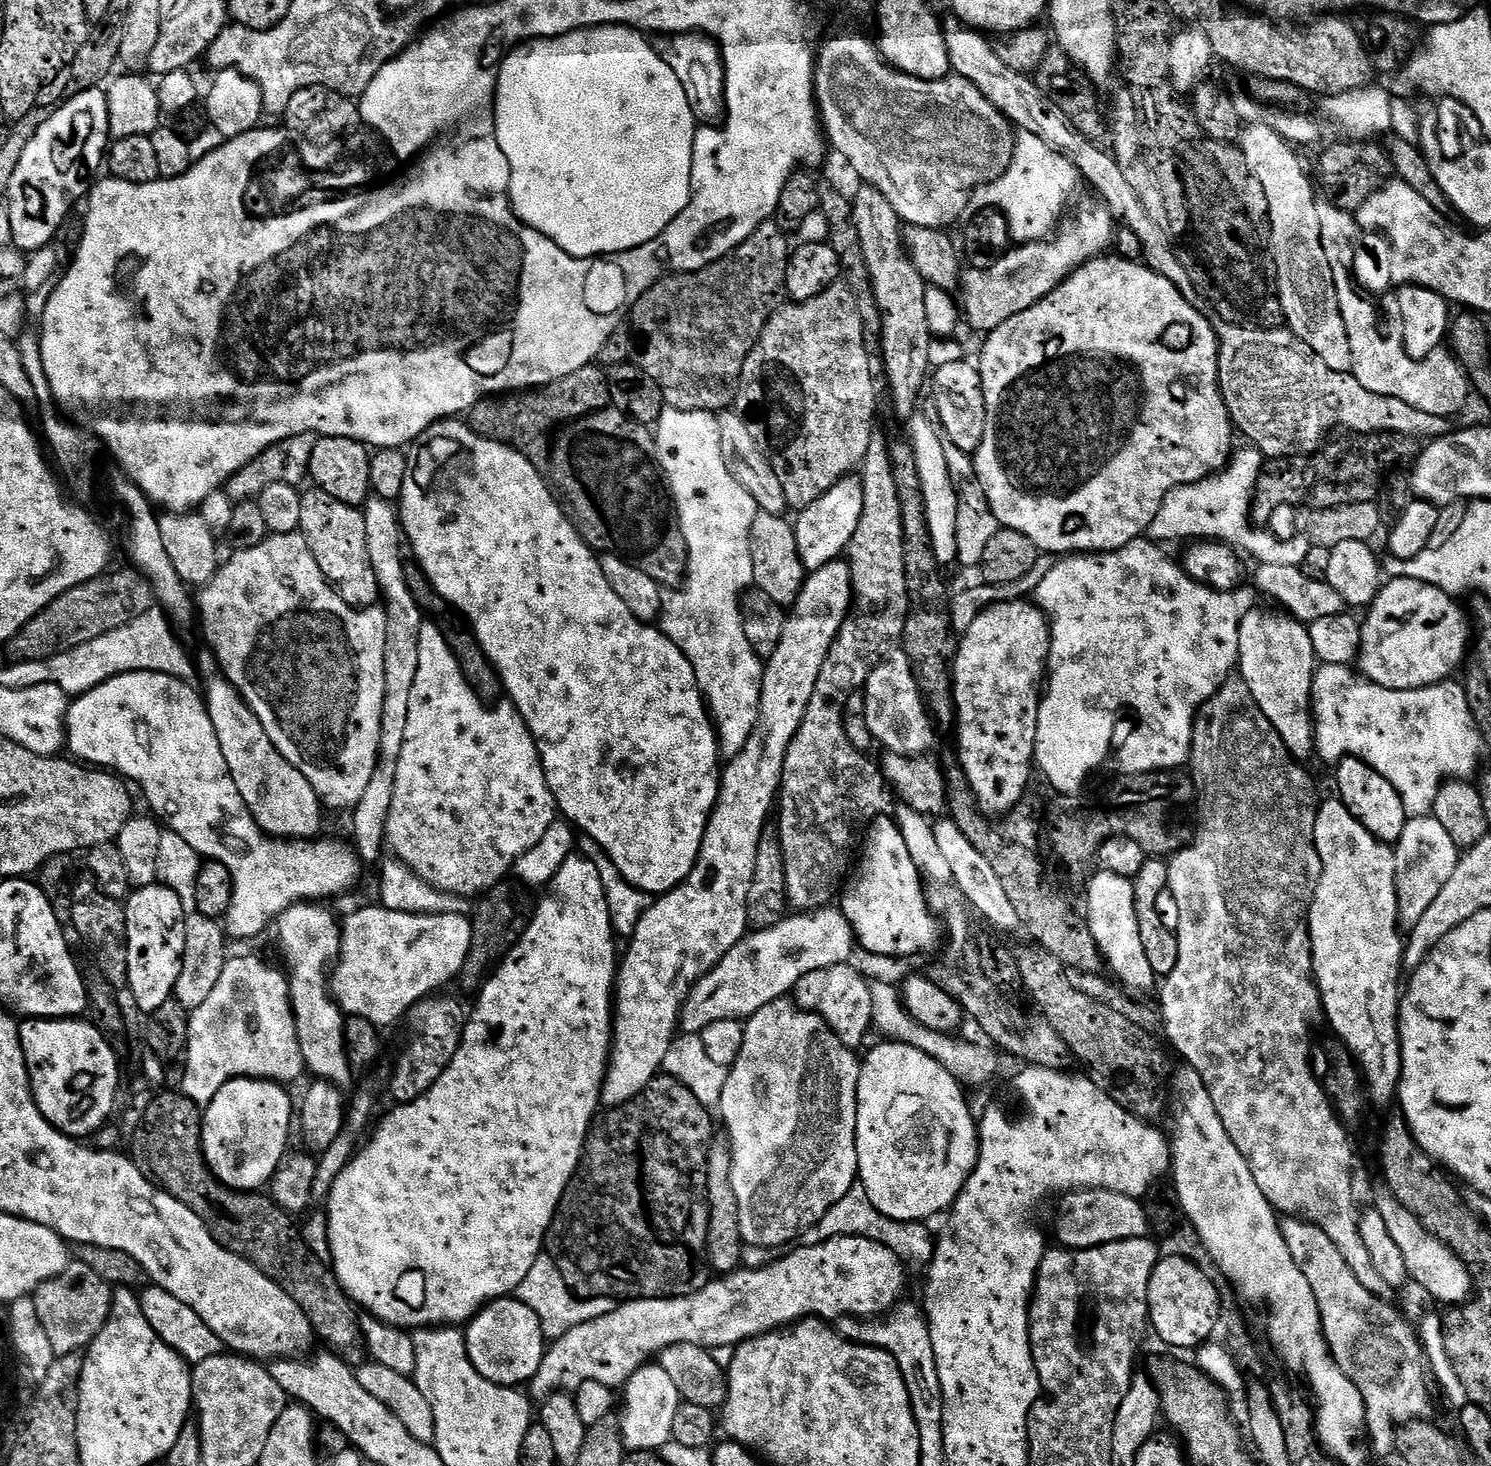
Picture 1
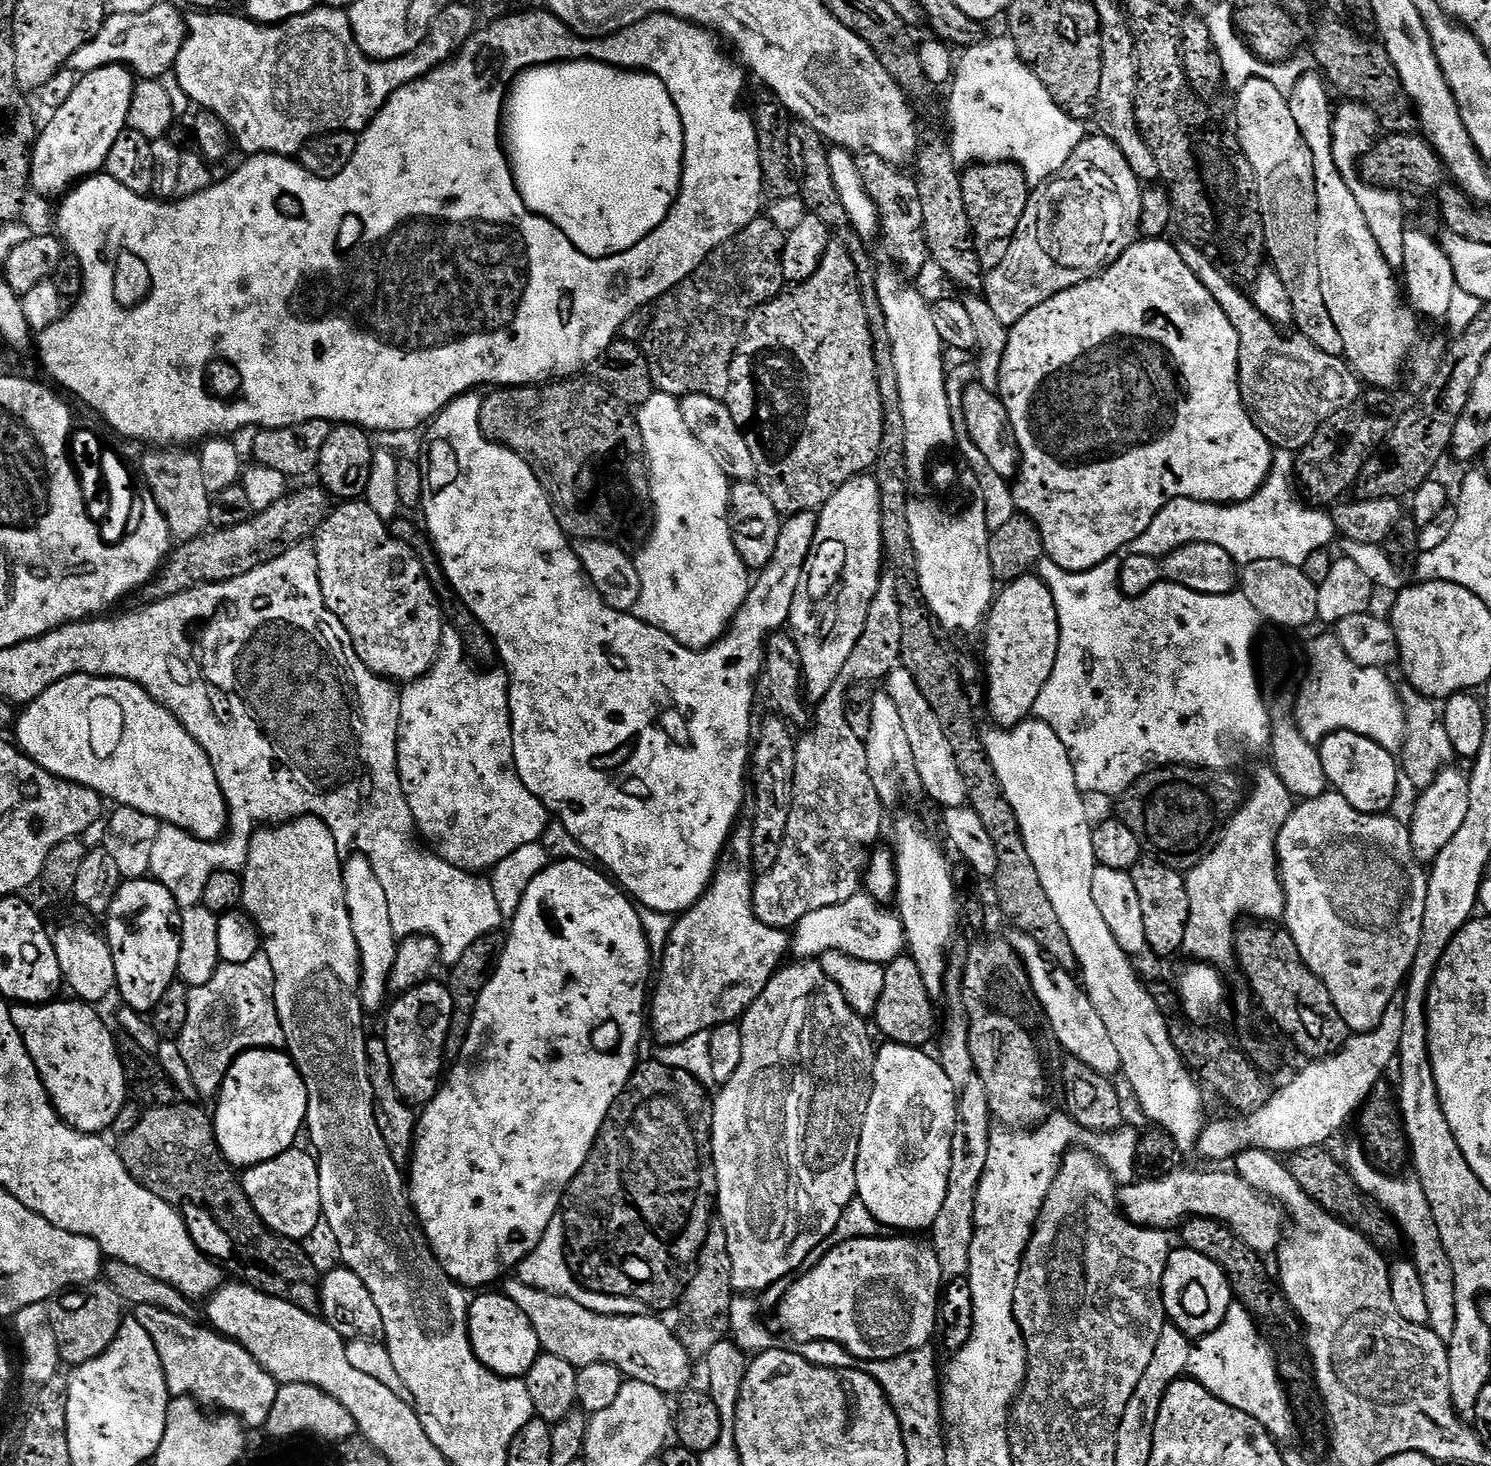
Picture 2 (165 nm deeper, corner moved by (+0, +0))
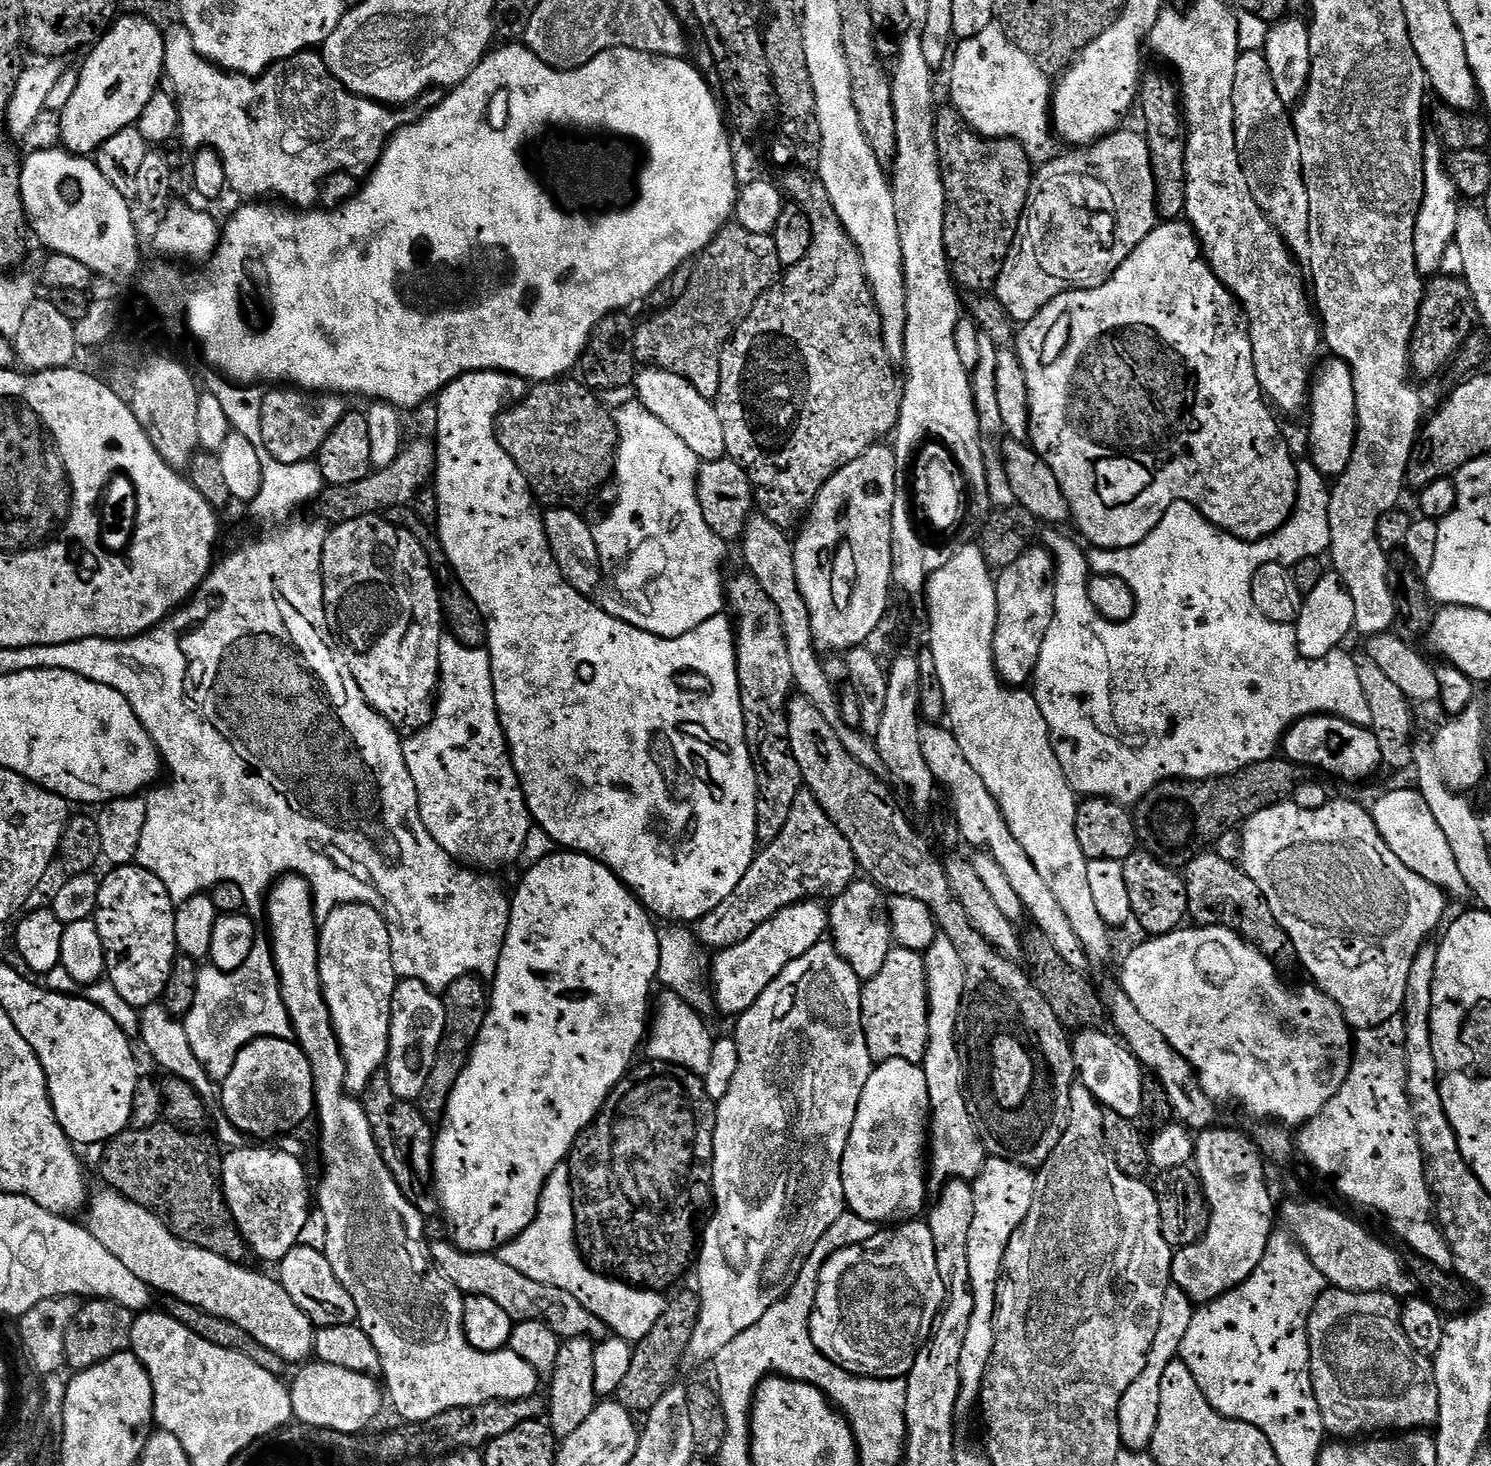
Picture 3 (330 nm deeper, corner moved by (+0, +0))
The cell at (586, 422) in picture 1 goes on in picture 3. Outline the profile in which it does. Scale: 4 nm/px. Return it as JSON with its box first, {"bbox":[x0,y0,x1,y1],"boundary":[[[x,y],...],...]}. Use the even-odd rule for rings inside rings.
{"bbox":[496,378,620,508],"boundary":[[[561,378],[547,382],[536,382],[525,396],[519,397],[513,406],[505,407],[496,422],[496,437],[527,478],[533,497],[548,508],[571,508],[579,500],[592,496],[604,483],[613,479],[616,470],[616,449],[620,447],[620,435],[616,429],[616,418],[604,409],[601,398],[579,379]]]}

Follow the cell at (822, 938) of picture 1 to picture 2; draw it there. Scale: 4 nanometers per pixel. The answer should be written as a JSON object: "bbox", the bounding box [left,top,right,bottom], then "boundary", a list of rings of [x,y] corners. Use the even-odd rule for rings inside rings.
{"bbox":[790,894,905,966],"boundary":[[[857,894],[838,906],[826,906],[806,914],[790,932],[790,952],[793,957],[808,962],[828,952],[841,952],[862,962],[881,966],[893,964],[905,951],[904,924],[895,911],[879,912],[871,896]]]}

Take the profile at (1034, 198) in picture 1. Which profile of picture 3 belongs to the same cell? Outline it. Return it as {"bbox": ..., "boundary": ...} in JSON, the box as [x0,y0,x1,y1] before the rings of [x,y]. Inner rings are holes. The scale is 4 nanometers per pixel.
{"bbox":[950,23,1058,166],"boundary":[[[999,23],[988,24],[974,38],[960,40],[955,45],[951,66],[950,104],[971,128],[990,140],[1016,140],[1040,166],[1057,155],[1058,140],[1050,115],[1054,91],[1050,77],[1008,39]]]}

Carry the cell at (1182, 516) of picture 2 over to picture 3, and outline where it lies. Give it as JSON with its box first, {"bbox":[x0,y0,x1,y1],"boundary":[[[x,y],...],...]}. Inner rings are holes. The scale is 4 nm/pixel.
{"bbox":[1034,470,1371,806],"boundary":[[[1304,470],[1296,473],[1296,505],[1292,511],[1292,517],[1281,526],[1274,534],[1270,534],[1261,540],[1239,540],[1237,536],[1232,536],[1229,532],[1223,532],[1220,528],[1216,528],[1213,524],[1205,518],[1201,512],[1193,506],[1190,502],[1179,500],[1170,505],[1166,510],[1166,514],[1158,522],[1158,526],[1154,526],[1154,530],[1150,530],[1150,534],[1146,534],[1146,538],[1142,538],[1142,542],[1138,542],[1133,548],[1097,548],[1089,551],[1088,560],[1084,557],[1084,552],[1067,536],[1066,533],[1060,532],[1059,527],[1048,526],[1042,532],[1043,547],[1048,549],[1052,560],[1056,563],[1056,589],[1054,590],[1054,614],[1050,622],[1050,630],[1046,630],[1046,638],[1042,642],[1042,654],[1038,654],[1038,666],[1034,673],[1034,695],[1038,706],[1042,710],[1042,718],[1046,718],[1046,726],[1048,732],[1052,735],[1052,745],[1054,746],[1054,754],[1058,758],[1058,762],[1064,771],[1064,777],[1068,779],[1068,784],[1073,792],[1079,794],[1081,797],[1087,798],[1089,796],[1107,796],[1109,800],[1117,800],[1120,804],[1125,806],[1135,806],[1140,803],[1140,800],[1145,794],[1151,790],[1156,784],[1160,784],[1164,780],[1212,780],[1215,776],[1230,776],[1233,772],[1240,772],[1247,764],[1257,764],[1263,760],[1273,759],[1277,755],[1278,749],[1281,747],[1285,733],[1292,725],[1299,722],[1299,720],[1306,719],[1308,716],[1340,716],[1342,719],[1356,723],[1360,727],[1367,728],[1371,722],[1370,702],[1367,701],[1367,694],[1362,690],[1361,679],[1358,678],[1358,670],[1355,668],[1355,662],[1351,655],[1344,653],[1344,650],[1337,650],[1330,654],[1324,655],[1322,658],[1307,660],[1306,657],[1300,655],[1298,650],[1298,642],[1296,641],[1296,629],[1291,624],[1283,624],[1282,622],[1270,622],[1270,618],[1266,618],[1266,614],[1262,614],[1262,610],[1258,610],[1258,606],[1254,606],[1254,598],[1252,597],[1252,579],[1258,568],[1266,566],[1267,564],[1283,564],[1285,566],[1293,566],[1292,564],[1300,564],[1303,560],[1308,560],[1311,556],[1325,555],[1330,546],[1330,484],[1327,479],[1320,478],[1312,480],[1308,484],[1308,476]],[[1088,564],[1093,569],[1091,570],[1095,575],[1113,575],[1116,578],[1122,578],[1128,587],[1135,589],[1136,606],[1130,619],[1124,622],[1108,621],[1107,618],[1100,616],[1098,610],[1091,604],[1088,597],[1088,582],[1090,579],[1090,571],[1088,572]]]}

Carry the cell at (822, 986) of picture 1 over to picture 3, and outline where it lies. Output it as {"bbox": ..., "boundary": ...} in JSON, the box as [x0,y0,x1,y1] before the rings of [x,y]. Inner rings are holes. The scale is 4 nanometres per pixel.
{"bbox":[828,878,894,982],"boundary":[[[857,878],[841,896],[831,901],[828,908],[831,943],[835,944],[838,954],[842,954],[846,962],[850,962],[850,970],[858,974],[861,982],[876,977],[894,947],[891,927],[882,919],[880,896],[882,897],[882,889],[877,884],[867,878]]]}

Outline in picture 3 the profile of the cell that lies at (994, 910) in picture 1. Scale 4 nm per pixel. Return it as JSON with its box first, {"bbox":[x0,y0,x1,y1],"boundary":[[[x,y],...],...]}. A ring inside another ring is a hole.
{"bbox":[1072,1028,1146,1122],"boundary":[[[1085,1028],[1083,1030],[1077,1031],[1075,1033],[1074,1039],[1072,1040],[1072,1057],[1076,1059],[1076,1074],[1079,1080],[1079,1083],[1086,1086],[1086,1090],[1090,1090],[1090,1094],[1094,1094],[1094,1098],[1100,1104],[1100,1107],[1113,1112],[1114,1114],[1120,1114],[1122,1118],[1126,1118],[1130,1121],[1136,1122],[1139,1121],[1140,1111],[1144,1108],[1144,1076],[1146,1077],[1145,1069],[1142,1067],[1139,1060],[1136,1059],[1136,1055],[1128,1049],[1128,1045],[1121,1042],[1115,1035],[1100,1032],[1104,1030],[1097,1030],[1096,1028]]]}

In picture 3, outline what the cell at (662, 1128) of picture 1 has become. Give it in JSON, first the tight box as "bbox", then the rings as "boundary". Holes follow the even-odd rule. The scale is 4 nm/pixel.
{"bbox":[566,1062,717,1290],"boundary":[[[647,1062],[639,1068],[633,1067],[631,1072],[612,1089],[599,1116],[592,1122],[592,1127],[584,1133],[577,1147],[570,1153],[566,1167],[568,1177],[572,1180],[572,1202],[576,1219],[576,1247],[580,1255],[588,1261],[593,1269],[604,1274],[611,1274],[635,1287],[645,1290],[665,1290],[676,1284],[684,1276],[688,1267],[693,1267],[697,1259],[704,1234],[704,1227],[714,1211],[712,1198],[712,1159],[714,1158],[714,1130],[716,1129],[717,1101],[706,1094],[703,1079],[696,1073],[680,1068],[677,1064]]]}

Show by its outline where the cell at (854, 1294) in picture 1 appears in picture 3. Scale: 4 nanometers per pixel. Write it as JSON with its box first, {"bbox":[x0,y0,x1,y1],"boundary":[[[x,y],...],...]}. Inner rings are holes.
{"bbox":[810,1222,945,1380],"boundary":[[[904,1222],[899,1226],[892,1226],[889,1230],[880,1231],[877,1236],[870,1238],[861,1244],[855,1244],[849,1248],[843,1248],[835,1252],[822,1266],[822,1274],[818,1282],[818,1294],[814,1302],[814,1310],[810,1318],[810,1334],[814,1346],[826,1357],[833,1360],[835,1364],[845,1368],[854,1376],[870,1376],[873,1380],[899,1380],[907,1377],[908,1372],[914,1366],[918,1354],[928,1341],[928,1335],[932,1333],[935,1316],[944,1304],[945,1290],[943,1288],[941,1275],[938,1274],[937,1259],[934,1252],[934,1234],[930,1234],[927,1223]]]}

